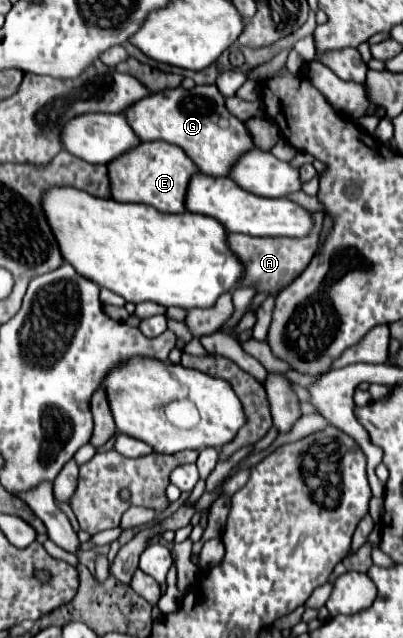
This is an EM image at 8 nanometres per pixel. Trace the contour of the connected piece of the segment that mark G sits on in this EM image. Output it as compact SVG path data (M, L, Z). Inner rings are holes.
M195 85L193 89L175 87L151 93L123 111L123 117L141 141L161 139L173 143L185 151L199 171L213 177L227 177L241 153L255 149L245 123L227 111L225 97L215 85Z

